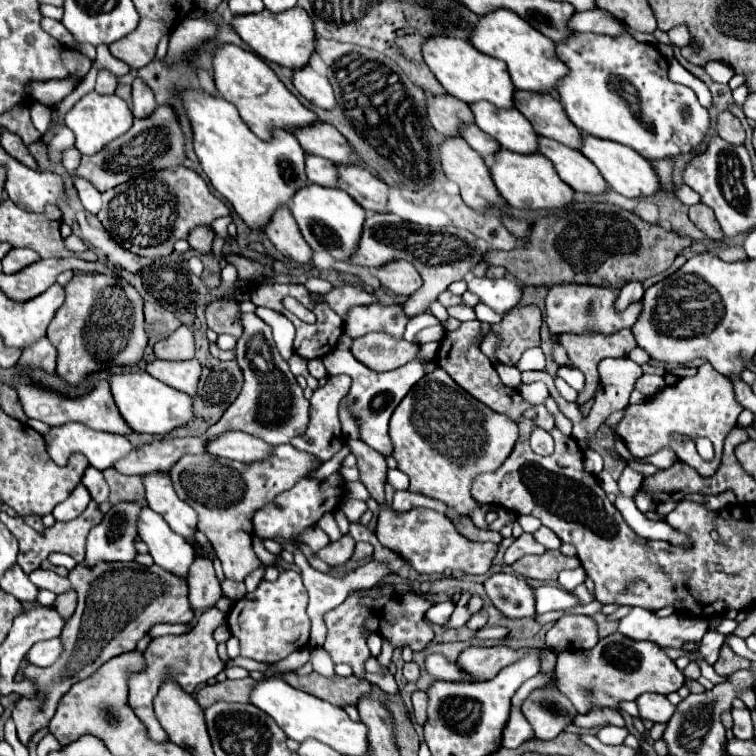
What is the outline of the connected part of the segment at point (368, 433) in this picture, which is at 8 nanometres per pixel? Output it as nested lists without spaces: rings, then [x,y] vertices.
[[[332,350],[328,356],[322,358],[326,370],[330,376],[334,374],[348,374],[352,378],[352,388],[350,388],[350,408],[356,424],[360,426],[360,440],[364,440],[368,446],[374,450],[382,452],[384,456],[392,454],[392,442],[388,438],[388,420],[394,412],[394,408],[400,404],[400,400],[408,394],[408,390],[424,376],[424,368],[420,360],[412,360],[404,364],[398,370],[390,372],[376,372],[358,362],[352,352],[348,350]]]

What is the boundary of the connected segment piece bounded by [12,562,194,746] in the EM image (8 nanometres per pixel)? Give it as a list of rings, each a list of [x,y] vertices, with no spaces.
[[[100,562],[92,568],[88,568],[88,564],[76,564],[76,568],[70,570],[68,580],[78,594],[78,606],[60,634],[64,652],[48,668],[24,668],[24,678],[36,680],[40,692],[32,700],[20,698],[12,712],[18,738],[24,746],[28,746],[30,738],[38,730],[50,724],[58,700],[70,690],[72,684],[92,676],[110,658],[132,652],[136,648],[136,642],[148,634],[152,624],[188,624],[194,618],[194,612],[188,604],[186,580],[172,576],[156,564],[150,568],[140,566],[138,562]]]

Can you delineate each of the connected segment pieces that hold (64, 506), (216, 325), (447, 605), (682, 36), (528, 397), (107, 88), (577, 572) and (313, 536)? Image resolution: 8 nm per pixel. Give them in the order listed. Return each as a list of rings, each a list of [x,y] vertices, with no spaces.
[[[78,484],[74,488],[74,492],[52,510],[52,514],[54,514],[56,520],[64,520],[64,522],[66,520],[74,520],[74,518],[78,518],[84,512],[84,508],[90,504],[90,500],[92,498],[90,498],[90,492],[86,490],[86,486]]]
[[[216,298],[206,306],[206,320],[208,328],[212,328],[216,334],[230,334],[234,338],[242,336],[242,324],[240,324],[240,304],[236,300],[228,298]]]
[[[440,602],[440,604],[434,604],[428,612],[426,612],[426,618],[432,622],[432,624],[444,624],[450,614],[454,610],[454,604],[452,602]]]
[[[682,24],[682,26],[672,28],[672,30],[668,32],[668,38],[670,38],[670,42],[676,44],[676,46],[686,46],[686,44],[690,42],[690,32],[688,32],[688,30],[684,28],[684,24]]]
[[[534,382],[534,384],[528,384],[528,386],[522,384],[518,390],[520,390],[522,398],[524,398],[528,404],[532,404],[532,406],[544,404],[546,398],[550,396],[550,394],[548,394],[548,388],[546,388],[542,382]]]
[[[99,72],[94,90],[100,92],[100,94],[114,94],[114,90],[116,90],[116,76],[112,76],[110,72]]]
[[[579,566],[573,570],[563,570],[560,573],[560,578],[558,578],[558,582],[560,582],[562,588],[565,588],[567,591],[573,591],[578,584],[581,584],[585,581],[586,571],[582,566]]]
[[[312,526],[312,528],[304,530],[304,532],[300,534],[300,540],[302,540],[302,542],[306,542],[314,552],[318,552],[318,550],[322,550],[324,546],[328,546],[328,544],[330,544],[328,534],[324,534],[318,526]]]

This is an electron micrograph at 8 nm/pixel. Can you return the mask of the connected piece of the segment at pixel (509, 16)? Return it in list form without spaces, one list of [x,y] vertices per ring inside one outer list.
[[[496,10],[486,14],[472,32],[472,44],[486,56],[506,62],[510,78],[518,90],[548,94],[568,74],[568,66],[556,56],[556,46],[526,20],[510,10]]]

